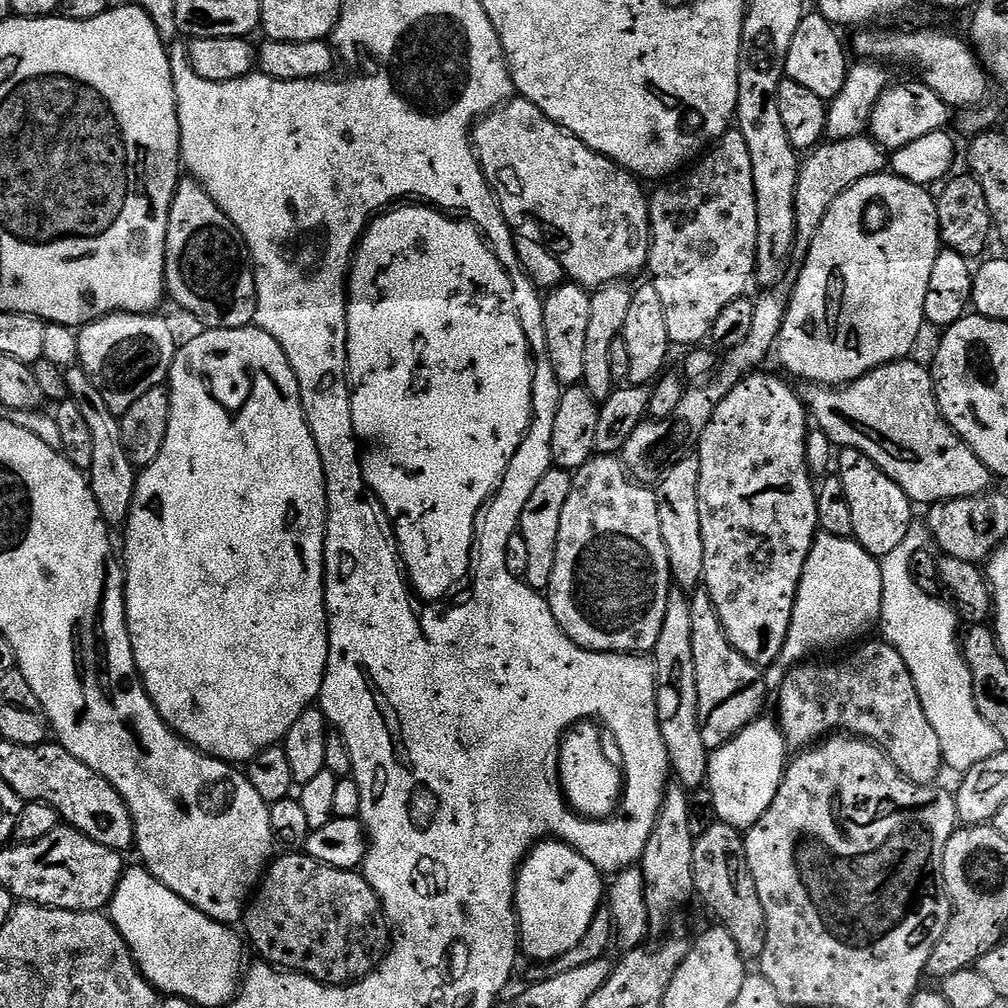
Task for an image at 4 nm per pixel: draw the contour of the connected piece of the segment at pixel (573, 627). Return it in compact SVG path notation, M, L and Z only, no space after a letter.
M593 455L572 473L570 498L566 498L562 526L558 526L558 554L546 593L558 626L562 626L579 648L589 648L591 652L651 653L658 634L662 634L662 618L666 618L668 594L673 584L668 551L658 526L655 491L634 480L619 455Z

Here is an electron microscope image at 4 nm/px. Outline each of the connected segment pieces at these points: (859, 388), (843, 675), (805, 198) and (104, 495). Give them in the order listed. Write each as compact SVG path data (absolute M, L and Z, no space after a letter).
M905 358L884 364L847 386L808 382L799 389L798 395L808 409L815 427L825 432L832 439L833 445L862 450L866 458L873 460L891 480L898 482L913 505L931 506L943 504L945 500L985 495L993 487L992 473L976 457L974 450L970 450L968 443L948 425L936 401L936 384L932 380L931 371L914 361Z
M887 642L879 643L861 643L857 652L850 653L845 660L840 660L837 664L805 662L788 671L778 689L780 732L792 750L811 748L833 734L859 736L878 745L910 782L936 784L939 781L940 768L945 767L942 746L938 746L938 734L934 734L934 726L930 726L929 720L926 719L926 710L922 710L914 678L902 654L898 654L898 650L894 650L894 646Z
M861 134L845 140L828 140L821 142L803 157L798 186L794 190L794 222L796 223L795 255L803 258L808 255L814 242L814 234L818 234L818 226L822 226L822 218L826 218L826 210L850 186L862 182L867 176L881 175L889 167L890 156L871 135Z
M79 366L69 368L65 371L64 377L70 399L77 404L80 413L86 417L86 422L90 425L90 435L94 442L94 462L86 475L94 498L98 502L98 510L108 525L127 525L128 515L134 502L138 472L132 467L130 458L126 458L126 446L122 446L120 416L112 412L110 406L106 406L106 398L98 394L98 386L90 382L84 368Z

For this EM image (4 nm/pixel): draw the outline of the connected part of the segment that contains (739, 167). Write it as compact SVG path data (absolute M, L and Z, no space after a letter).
M739 130L725 132L714 147L705 151L687 171L661 183L657 188L660 189L651 193L648 202L652 245L648 251L646 272L652 275L649 276L650 282L662 298L662 310L666 310L669 341L673 345L700 346L703 340L711 337L718 314L722 314L730 302L741 299L747 293L744 291L748 283L753 283L756 274L758 202L754 194L754 170L750 166L746 138L742 138Z

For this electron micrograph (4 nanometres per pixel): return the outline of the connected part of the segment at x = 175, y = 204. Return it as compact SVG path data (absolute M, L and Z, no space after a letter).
M191 178L181 179L170 206L166 230L164 255L164 287L170 300L185 308L208 328L247 328L256 319L256 273L252 271L252 258L240 232L222 214L222 210L206 194L201 184Z

